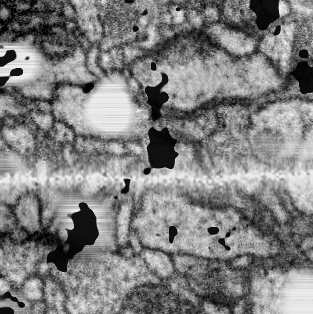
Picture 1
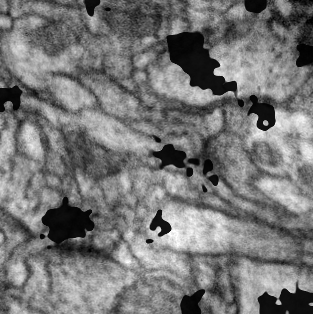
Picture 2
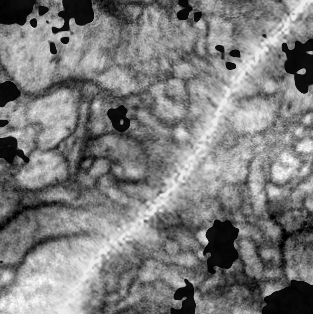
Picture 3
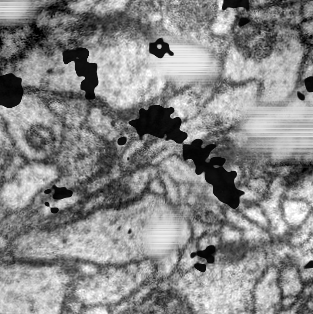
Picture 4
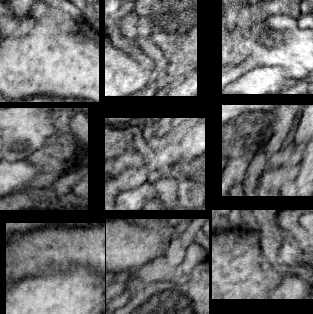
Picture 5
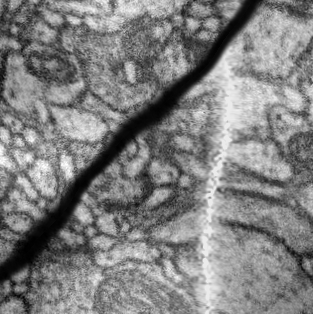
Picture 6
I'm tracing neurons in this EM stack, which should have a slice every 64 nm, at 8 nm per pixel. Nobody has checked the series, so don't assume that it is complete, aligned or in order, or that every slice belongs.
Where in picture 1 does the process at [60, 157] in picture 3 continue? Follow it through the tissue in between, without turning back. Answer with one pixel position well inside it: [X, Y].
[311, 197]

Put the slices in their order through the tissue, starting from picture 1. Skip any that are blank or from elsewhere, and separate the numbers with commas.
1, 4, 2, 5, 6, 3

